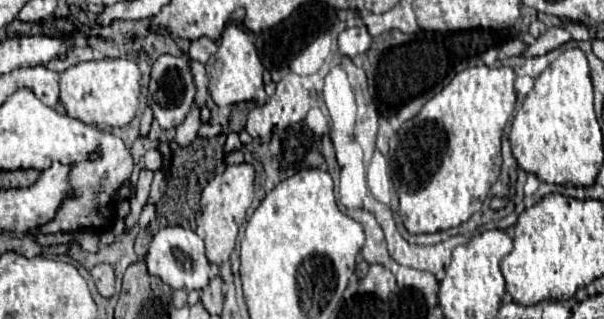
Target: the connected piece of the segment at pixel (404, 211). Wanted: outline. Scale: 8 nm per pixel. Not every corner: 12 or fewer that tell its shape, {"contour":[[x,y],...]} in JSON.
{"contour":[[469,67],[399,129],[409,233],[465,223],[501,169],[511,67]]}

